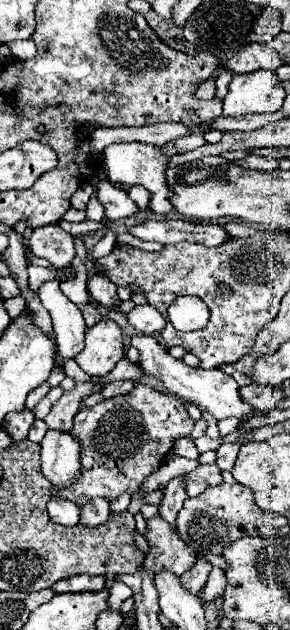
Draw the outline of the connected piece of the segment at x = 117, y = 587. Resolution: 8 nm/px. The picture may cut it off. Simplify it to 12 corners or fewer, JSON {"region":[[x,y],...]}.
{"region":[[114,580],[108,606],[122,610],[122,602],[132,596],[126,584]]}

